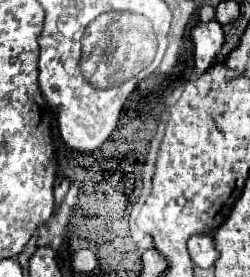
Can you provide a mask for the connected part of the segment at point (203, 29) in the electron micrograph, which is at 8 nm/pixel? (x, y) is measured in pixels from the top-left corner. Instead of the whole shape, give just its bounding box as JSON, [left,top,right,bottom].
[190,21,224,71]

